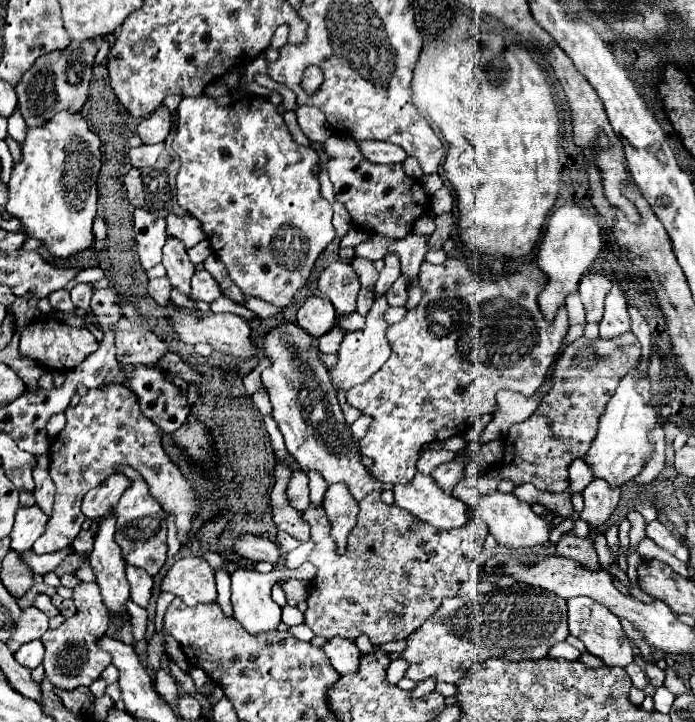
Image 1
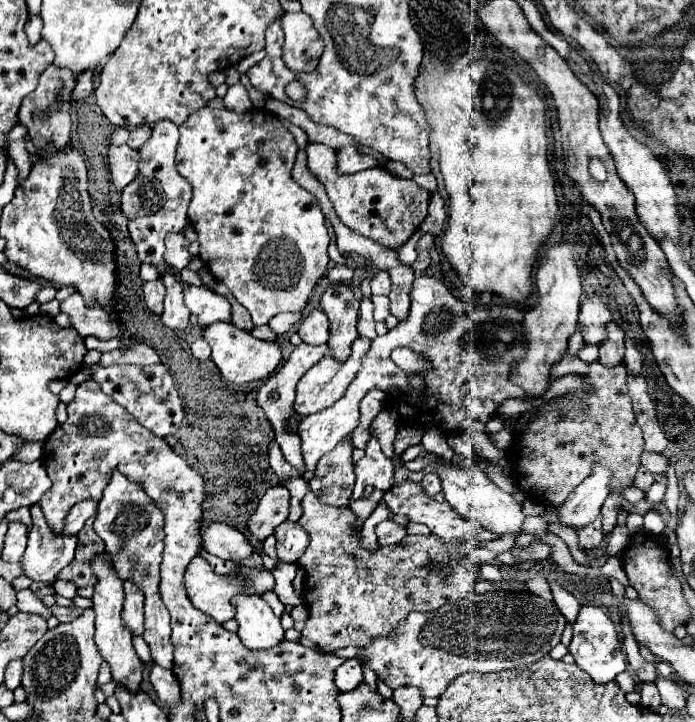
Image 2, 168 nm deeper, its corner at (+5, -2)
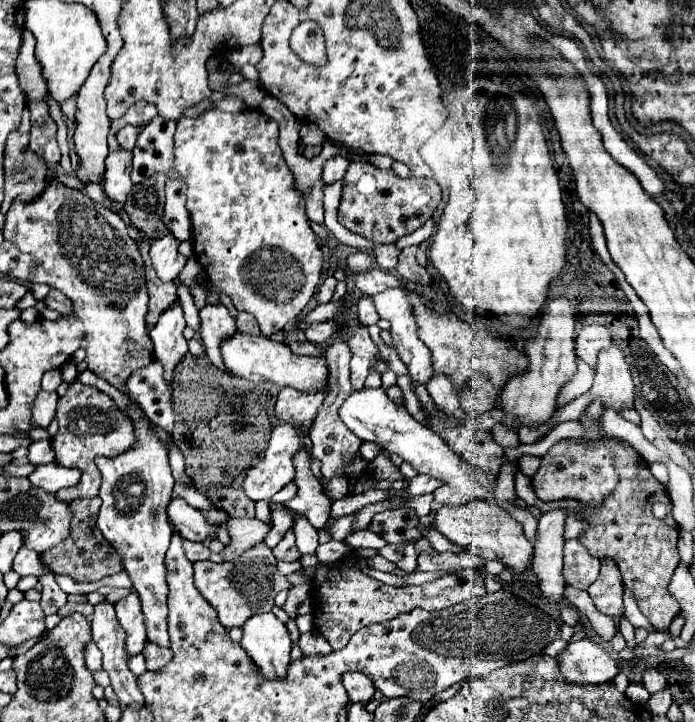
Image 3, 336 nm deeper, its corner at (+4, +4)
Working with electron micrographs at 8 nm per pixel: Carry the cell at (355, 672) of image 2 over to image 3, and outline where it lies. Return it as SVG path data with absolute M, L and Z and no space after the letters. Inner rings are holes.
M360 671L344 673L342 683L344 683L344 689L350 695L350 703L354 703L354 701L370 701L372 695L374 695L374 685L372 685L370 677L366 677Z

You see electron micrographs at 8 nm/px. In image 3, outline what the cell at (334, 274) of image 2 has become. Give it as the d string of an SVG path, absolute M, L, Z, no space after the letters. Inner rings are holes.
M328 275L326 277L326 281L322 283L322 287L320 287L320 291L318 291L318 303L328 303L330 299L332 299L332 295L334 295L334 289L336 289L336 277L334 275Z

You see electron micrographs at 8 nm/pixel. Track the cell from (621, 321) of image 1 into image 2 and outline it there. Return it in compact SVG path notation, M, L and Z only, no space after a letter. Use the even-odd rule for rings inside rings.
M617 323L607 325L607 341L599 347L599 363L605 367L615 367L623 363L625 353L625 333Z

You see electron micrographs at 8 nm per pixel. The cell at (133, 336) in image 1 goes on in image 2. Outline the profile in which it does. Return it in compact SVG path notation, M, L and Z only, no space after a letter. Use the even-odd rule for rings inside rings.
M73 293L61 303L61 313L69 315L71 325L81 337L93 335L97 339L111 339L117 335L125 335L125 329L121 329L119 323L109 321L111 315L105 313L101 307L85 307L85 301L79 293Z

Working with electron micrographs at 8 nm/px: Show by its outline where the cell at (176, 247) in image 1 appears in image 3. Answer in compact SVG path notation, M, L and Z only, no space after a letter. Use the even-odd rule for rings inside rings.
M174 301L174 305L170 305L166 313L160 315L156 327L150 331L150 339L154 343L154 355L158 361L162 361L166 369L166 381L172 379L172 369L188 351L184 329L186 329L186 321L184 321L182 305L180 301Z

